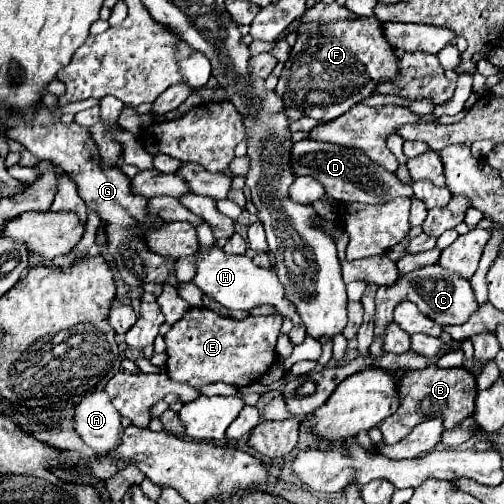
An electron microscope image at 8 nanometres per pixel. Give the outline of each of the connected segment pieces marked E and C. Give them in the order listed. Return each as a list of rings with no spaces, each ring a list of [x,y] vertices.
[[[193,307],[165,335],[167,375],[175,381],[203,387],[209,383],[227,383],[245,387],[259,381],[277,361],[275,341],[281,331],[281,315],[245,317],[241,321],[213,313],[207,307]]]
[[[437,263],[435,265],[427,265],[423,269],[417,269],[405,277],[399,277],[399,281],[393,287],[379,287],[375,293],[375,335],[373,335],[373,343],[369,347],[371,357],[375,357],[375,361],[381,359],[383,351],[383,335],[387,331],[387,327],[391,325],[391,315],[393,309],[399,305],[399,301],[413,301],[421,313],[425,313],[431,321],[439,323],[439,325],[461,325],[465,323],[477,309],[479,303],[475,301],[475,293],[469,285],[469,281],[457,277],[457,273],[449,273],[445,269],[441,269]]]

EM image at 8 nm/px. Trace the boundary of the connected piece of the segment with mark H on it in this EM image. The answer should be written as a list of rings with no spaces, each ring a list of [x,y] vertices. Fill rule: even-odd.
[[[211,245],[211,247],[199,247],[195,257],[195,277],[193,283],[209,297],[219,301],[227,309],[253,309],[259,303],[269,303],[279,309],[281,315],[289,317],[293,323],[301,323],[295,307],[291,301],[285,297],[283,285],[279,283],[275,269],[261,269],[253,265],[253,261],[247,255],[227,255],[221,247]]]

